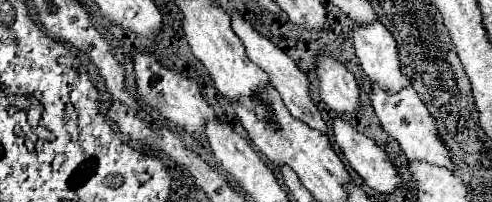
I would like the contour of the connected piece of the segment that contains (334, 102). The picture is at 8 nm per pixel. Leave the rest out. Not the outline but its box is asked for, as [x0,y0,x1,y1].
[316,55,360,117]

